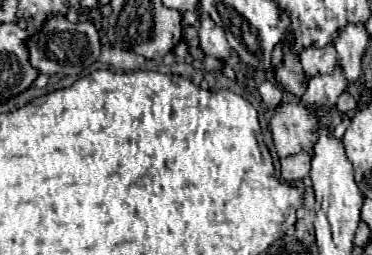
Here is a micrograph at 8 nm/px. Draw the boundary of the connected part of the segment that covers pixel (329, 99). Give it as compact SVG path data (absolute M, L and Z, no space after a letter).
M337 66L329 76L315 76L307 82L305 94L301 96L301 104L311 108L333 108L337 98L347 90L347 78L343 76L341 68Z

